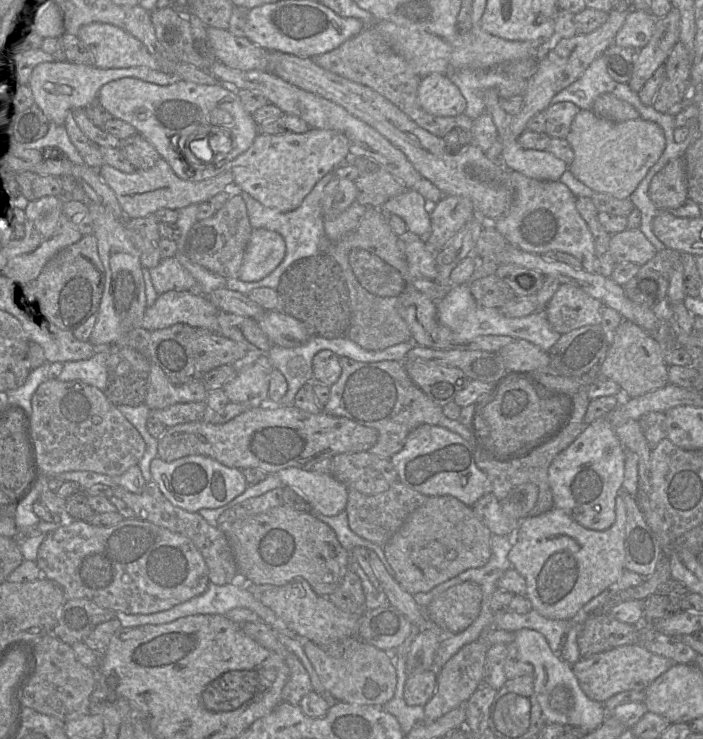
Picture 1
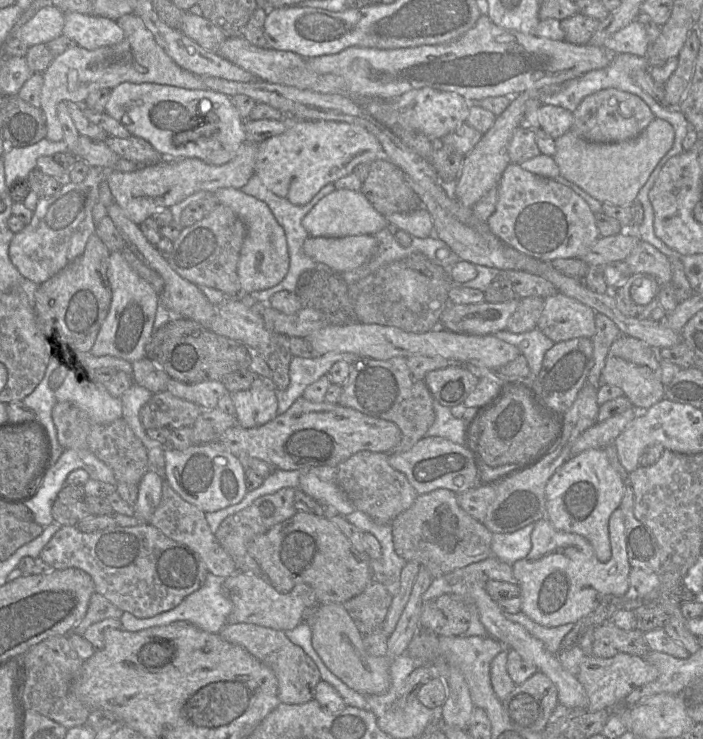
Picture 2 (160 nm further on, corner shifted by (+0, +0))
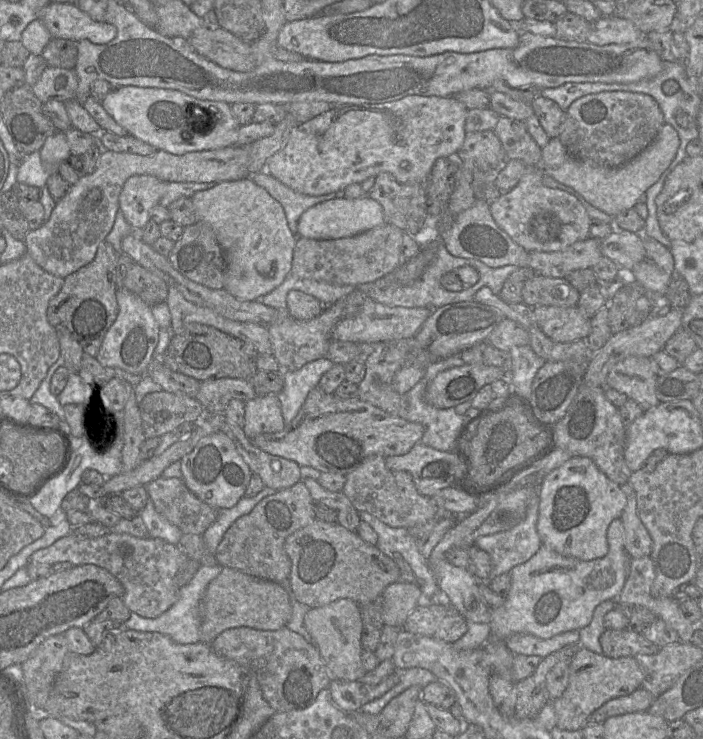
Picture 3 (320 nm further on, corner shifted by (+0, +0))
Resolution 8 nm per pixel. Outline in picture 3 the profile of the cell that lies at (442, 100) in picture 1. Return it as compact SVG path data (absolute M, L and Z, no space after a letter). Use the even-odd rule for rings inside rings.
M408 95L399 100L378 104L332 106L328 111L308 121L299 123L289 135L284 146L267 160L265 171L292 190L309 196L321 196L329 193L336 193L350 184L360 184L367 178L375 177L381 172L391 173L395 179L402 184L426 184L435 161L441 157L455 157L462 147L466 135L465 120L467 110L466 106L455 99L455 97L420 95Z

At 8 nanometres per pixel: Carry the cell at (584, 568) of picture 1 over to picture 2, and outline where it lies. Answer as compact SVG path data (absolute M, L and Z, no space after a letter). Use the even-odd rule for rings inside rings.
M620 507L611 514L608 528L612 555L603 563L597 559L593 547L583 536L556 530L547 518L535 522L531 533L531 551L512 565L520 587L521 612L542 626L557 627L575 624L607 597L625 595L629 589L631 566Z

